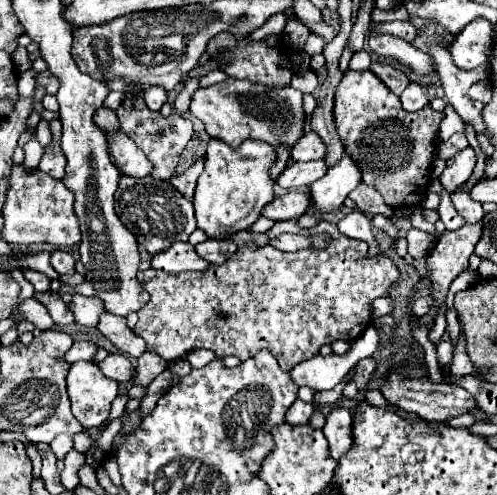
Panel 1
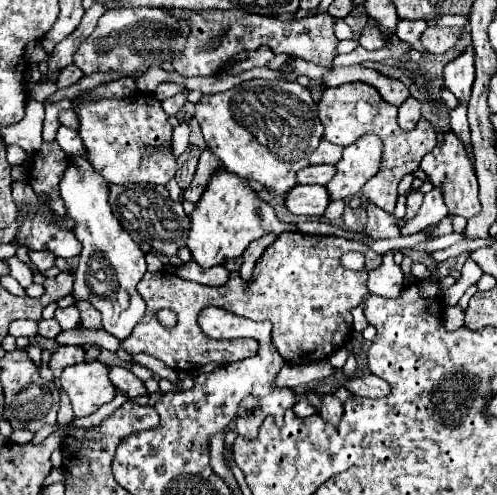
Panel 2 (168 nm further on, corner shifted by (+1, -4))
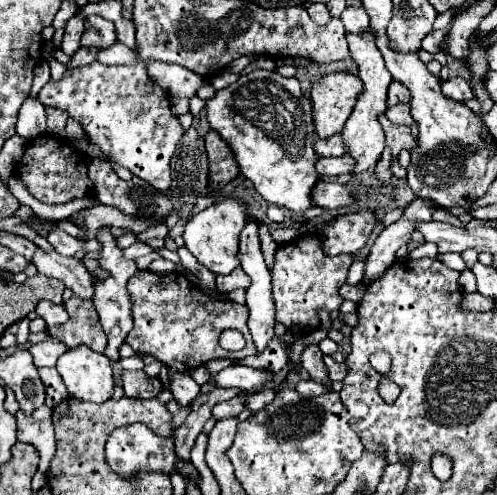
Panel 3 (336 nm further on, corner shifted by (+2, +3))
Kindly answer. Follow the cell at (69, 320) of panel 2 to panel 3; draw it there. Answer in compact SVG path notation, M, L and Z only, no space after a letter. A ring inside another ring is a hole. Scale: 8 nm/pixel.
M38 301L36 313L38 313L38 317L42 317L46 321L48 327L68 321L68 313L66 313L64 305L54 305L50 301Z

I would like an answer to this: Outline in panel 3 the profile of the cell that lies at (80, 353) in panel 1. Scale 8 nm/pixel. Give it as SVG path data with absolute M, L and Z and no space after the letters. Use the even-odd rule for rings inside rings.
M48 337L42 343L32 345L28 351L32 353L36 367L56 367L56 361L66 351L66 347L58 339Z

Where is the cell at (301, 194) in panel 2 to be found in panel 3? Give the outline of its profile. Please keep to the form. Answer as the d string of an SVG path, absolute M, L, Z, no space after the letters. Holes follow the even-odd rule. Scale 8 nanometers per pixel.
M318 181L312 191L312 201L314 201L314 205L324 207L324 209L340 209L340 207L354 205L356 197L348 189L348 185L342 185L336 181L332 181L332 183Z

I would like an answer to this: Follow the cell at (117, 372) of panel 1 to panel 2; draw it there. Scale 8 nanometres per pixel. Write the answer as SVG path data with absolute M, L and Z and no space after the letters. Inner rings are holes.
M113 366L109 368L109 380L115 384L115 388L119 388L121 392L125 392L129 398L145 394L145 386L143 382L129 372L129 368L125 366Z

